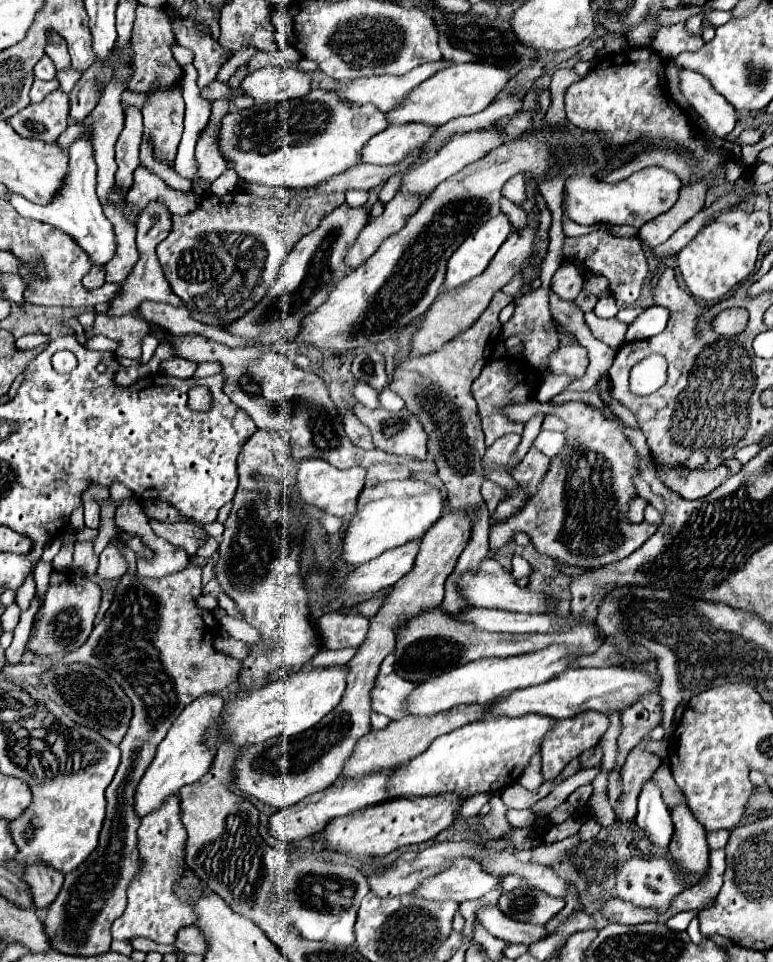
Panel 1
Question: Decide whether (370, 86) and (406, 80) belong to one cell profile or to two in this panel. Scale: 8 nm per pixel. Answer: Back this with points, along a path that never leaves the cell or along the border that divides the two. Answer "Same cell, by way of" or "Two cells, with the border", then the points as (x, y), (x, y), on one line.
Same cell, by way of (388, 88)

